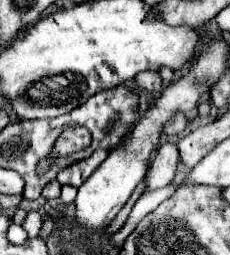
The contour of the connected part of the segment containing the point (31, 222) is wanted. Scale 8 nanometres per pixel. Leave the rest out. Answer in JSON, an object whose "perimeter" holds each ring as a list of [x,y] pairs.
{"perimeter":[[[28,211],[28,215],[26,215],[26,219],[24,219],[22,227],[26,229],[26,233],[28,233],[28,237],[30,237],[30,239],[38,237],[40,227],[42,227],[42,215],[40,215],[38,211]]]}

